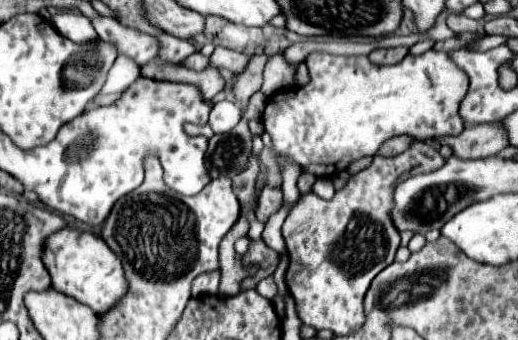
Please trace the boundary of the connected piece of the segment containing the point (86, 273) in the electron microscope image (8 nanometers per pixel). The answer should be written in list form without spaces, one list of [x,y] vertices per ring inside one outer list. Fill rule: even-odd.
[[[63,228],[51,234],[51,238],[45,240],[43,262],[49,268],[51,284],[57,292],[75,298],[97,314],[113,310],[113,306],[117,306],[117,302],[127,294],[127,282],[121,260],[113,254],[113,250],[109,250],[101,236],[95,236],[91,232]]]

